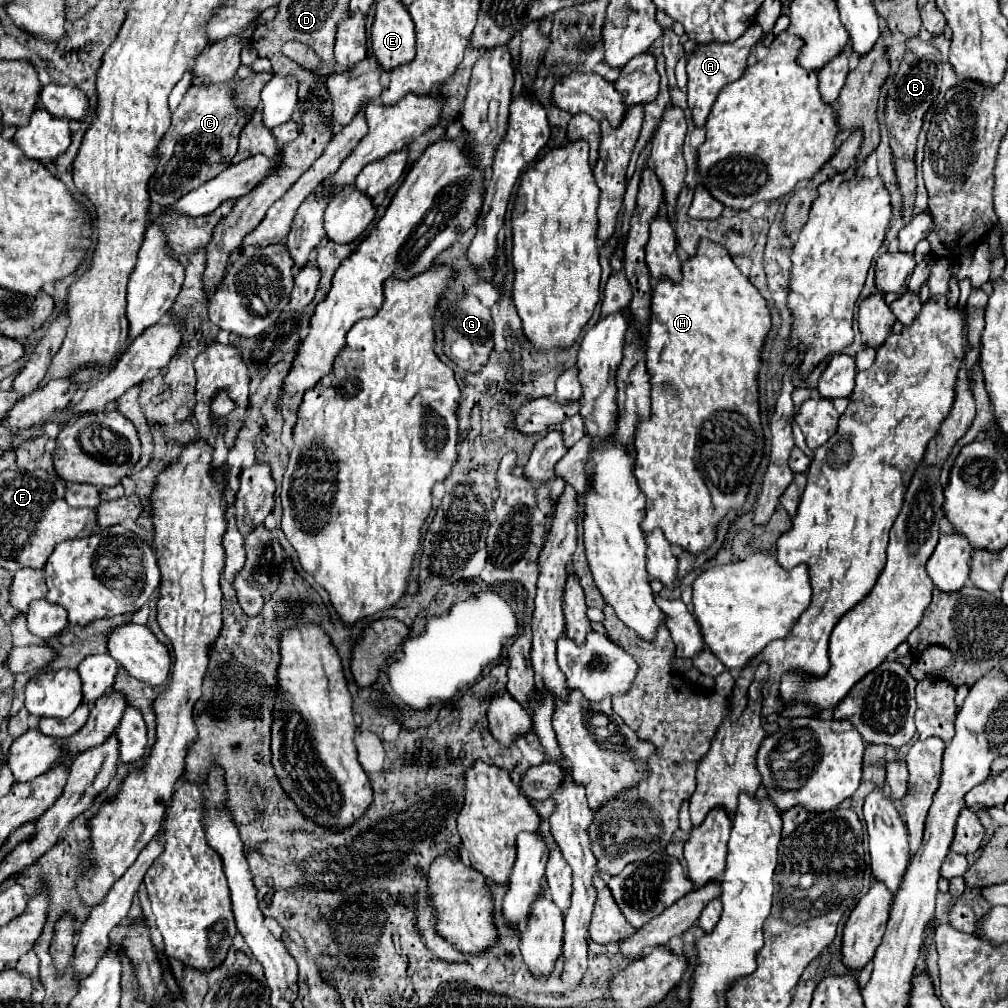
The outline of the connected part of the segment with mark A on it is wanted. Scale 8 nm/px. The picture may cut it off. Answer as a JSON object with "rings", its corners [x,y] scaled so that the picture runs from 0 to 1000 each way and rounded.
{"rings":[[[754,25],[742,27],[742,31],[732,37],[726,43],[704,43],[704,45],[692,45],[692,49],[683,59],[683,106],[687,110],[687,118],[690,126],[698,126],[704,106],[708,104],[714,88],[730,78],[734,78],[742,66],[742,55],[746,47],[756,39],[758,31]]]}

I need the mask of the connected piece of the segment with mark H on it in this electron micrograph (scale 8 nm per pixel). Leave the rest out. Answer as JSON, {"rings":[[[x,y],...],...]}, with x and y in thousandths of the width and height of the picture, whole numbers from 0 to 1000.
{"rings":[[[702,237],[694,239],[692,253],[685,259],[677,261],[677,281],[669,283],[667,279],[653,279],[647,289],[647,316],[643,326],[643,346],[641,346],[641,362],[645,370],[645,382],[647,382],[647,408],[645,416],[633,422],[631,428],[631,461],[629,471],[633,475],[633,481],[637,489],[641,491],[641,513],[637,527],[645,529],[649,525],[657,525],[661,535],[667,541],[677,543],[683,549],[698,549],[706,543],[712,531],[712,521],[718,515],[718,511],[726,505],[736,505],[742,489],[744,479],[756,459],[758,453],[758,428],[754,420],[754,402],[752,402],[752,368],[754,368],[754,352],[758,346],[758,338],[762,328],[766,326],[766,309],[762,305],[762,299],[754,293],[754,289],[744,281],[744,277],[732,267],[726,253],[712,241],[706,241]]]}

